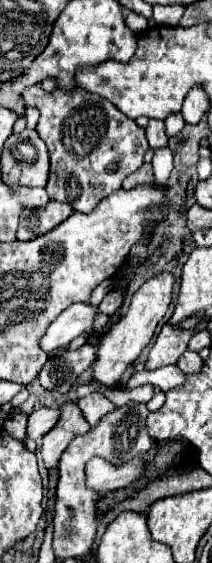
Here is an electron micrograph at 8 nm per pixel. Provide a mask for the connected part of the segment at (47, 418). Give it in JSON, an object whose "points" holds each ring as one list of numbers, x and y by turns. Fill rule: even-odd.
{"points":[[39,408,29,416,27,424,27,438,39,440,43,438,59,420,59,412,55,408]]}

